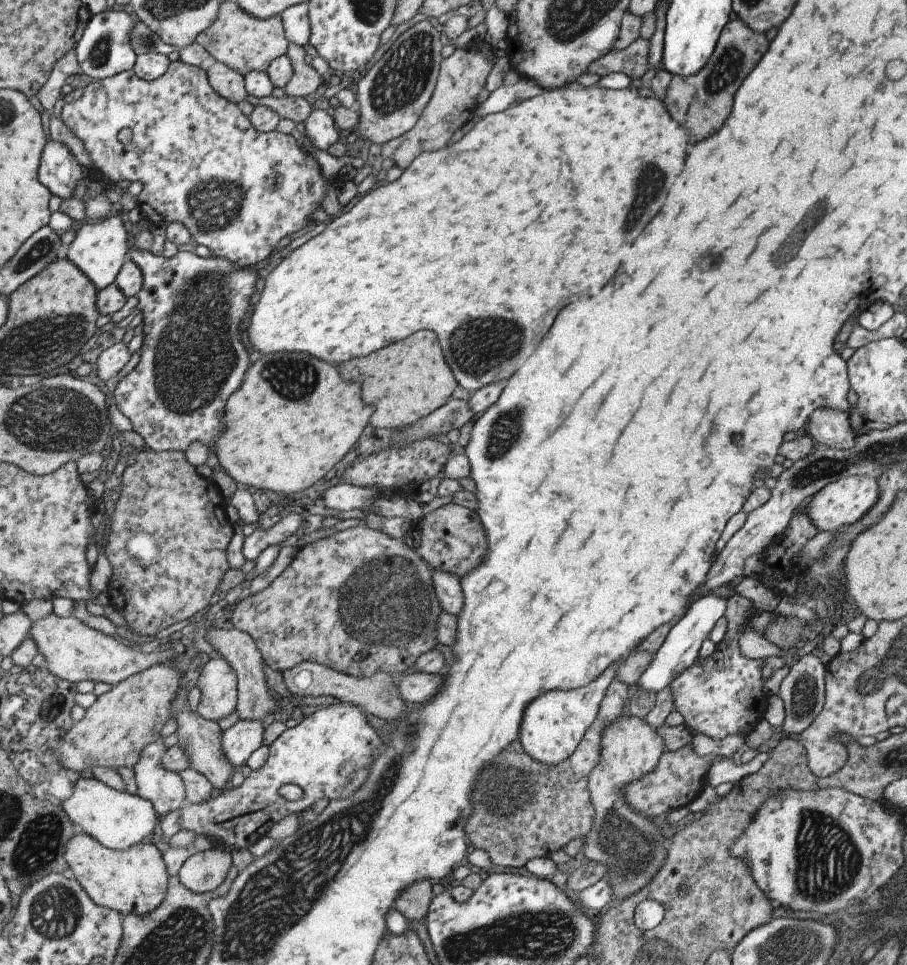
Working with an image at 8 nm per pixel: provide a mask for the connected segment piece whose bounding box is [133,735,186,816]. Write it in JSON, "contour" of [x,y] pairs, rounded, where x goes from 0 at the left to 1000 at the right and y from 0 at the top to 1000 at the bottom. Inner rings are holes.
{"contour":[[[174,762],[173,766],[162,771],[153,781],[152,790],[147,794],[148,806],[151,812],[151,824],[169,833],[170,839],[179,846],[194,837],[201,837],[205,832],[204,815],[198,799],[182,797],[180,787],[184,775],[182,765]]]}

